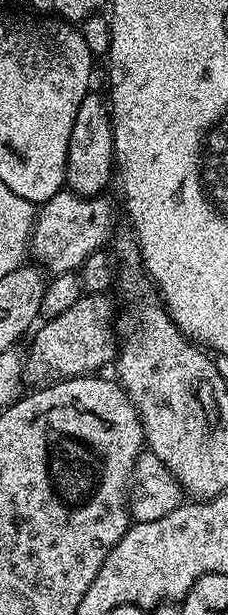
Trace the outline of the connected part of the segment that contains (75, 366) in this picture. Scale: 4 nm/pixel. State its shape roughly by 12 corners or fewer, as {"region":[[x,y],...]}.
{"region":[[84,293],[41,322],[29,384],[99,372],[118,354],[112,303]]}

